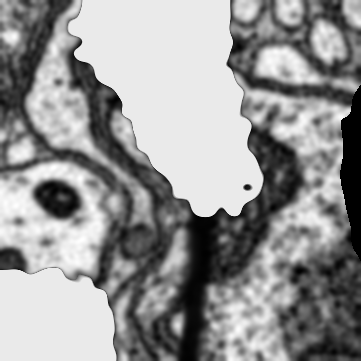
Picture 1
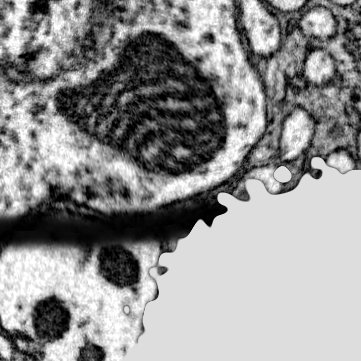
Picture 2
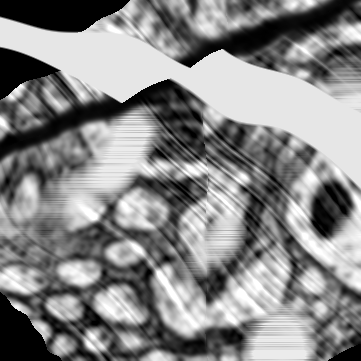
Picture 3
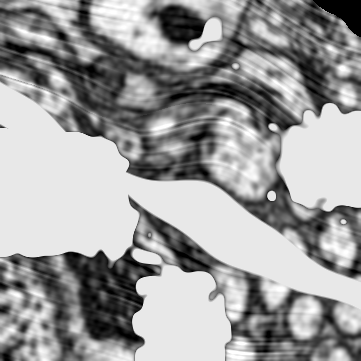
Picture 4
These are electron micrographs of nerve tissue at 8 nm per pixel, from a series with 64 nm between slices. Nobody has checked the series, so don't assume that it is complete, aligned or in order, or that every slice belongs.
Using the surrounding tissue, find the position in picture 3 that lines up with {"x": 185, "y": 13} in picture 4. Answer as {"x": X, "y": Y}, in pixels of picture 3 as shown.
{"x": 345, "y": 220}

